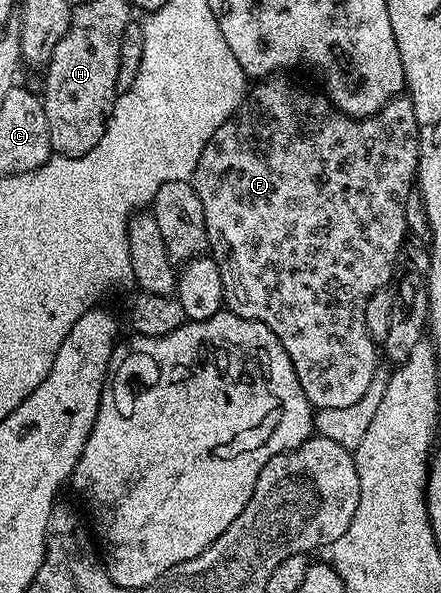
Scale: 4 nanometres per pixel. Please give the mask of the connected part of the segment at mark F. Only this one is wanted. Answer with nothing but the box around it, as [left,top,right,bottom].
[192,76,418,411]

